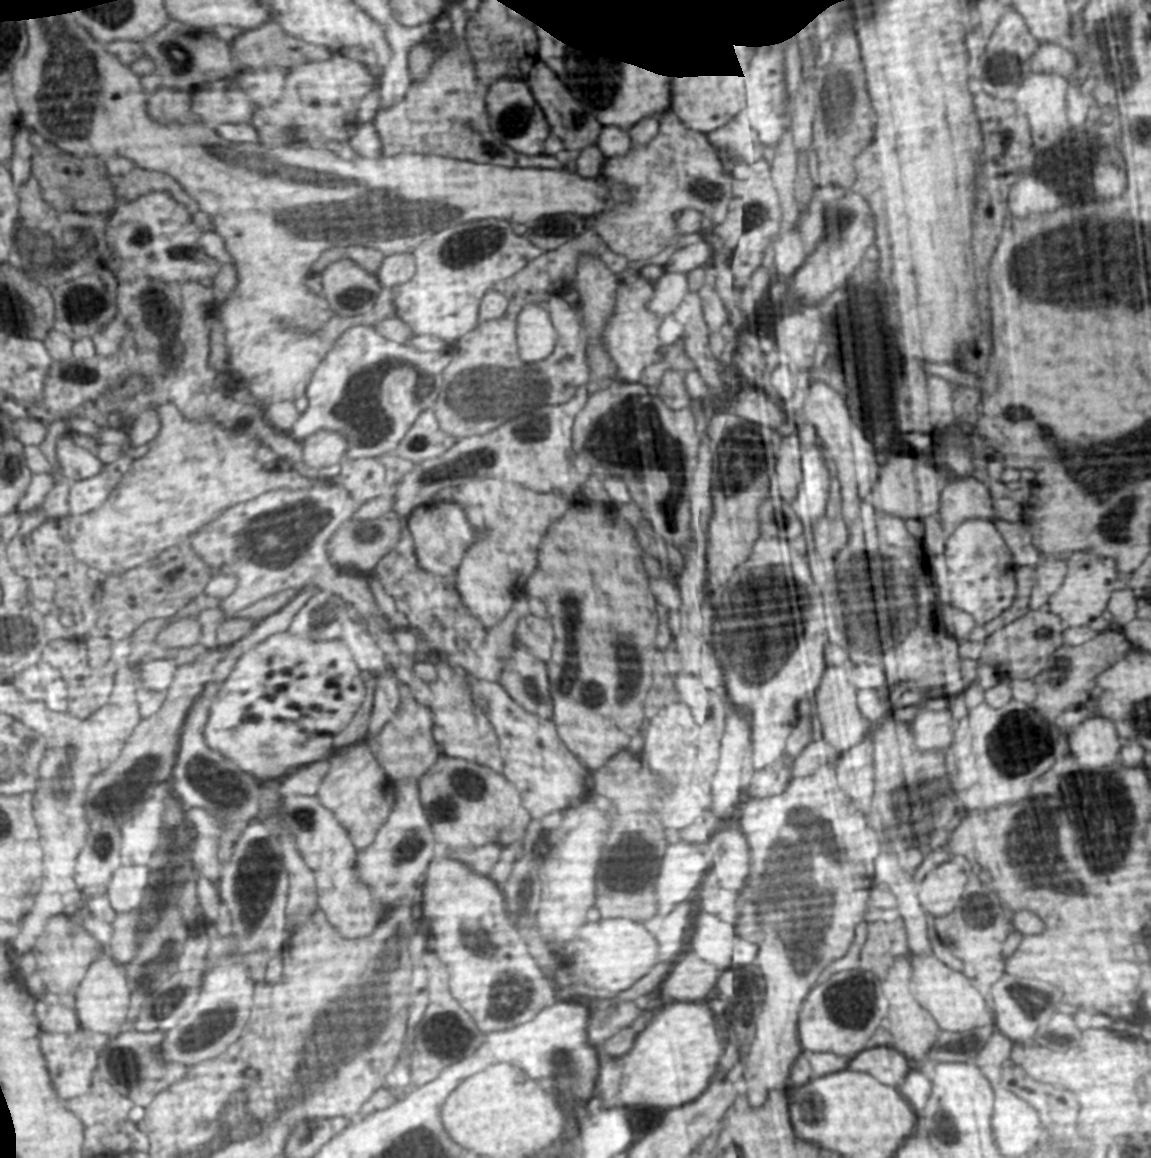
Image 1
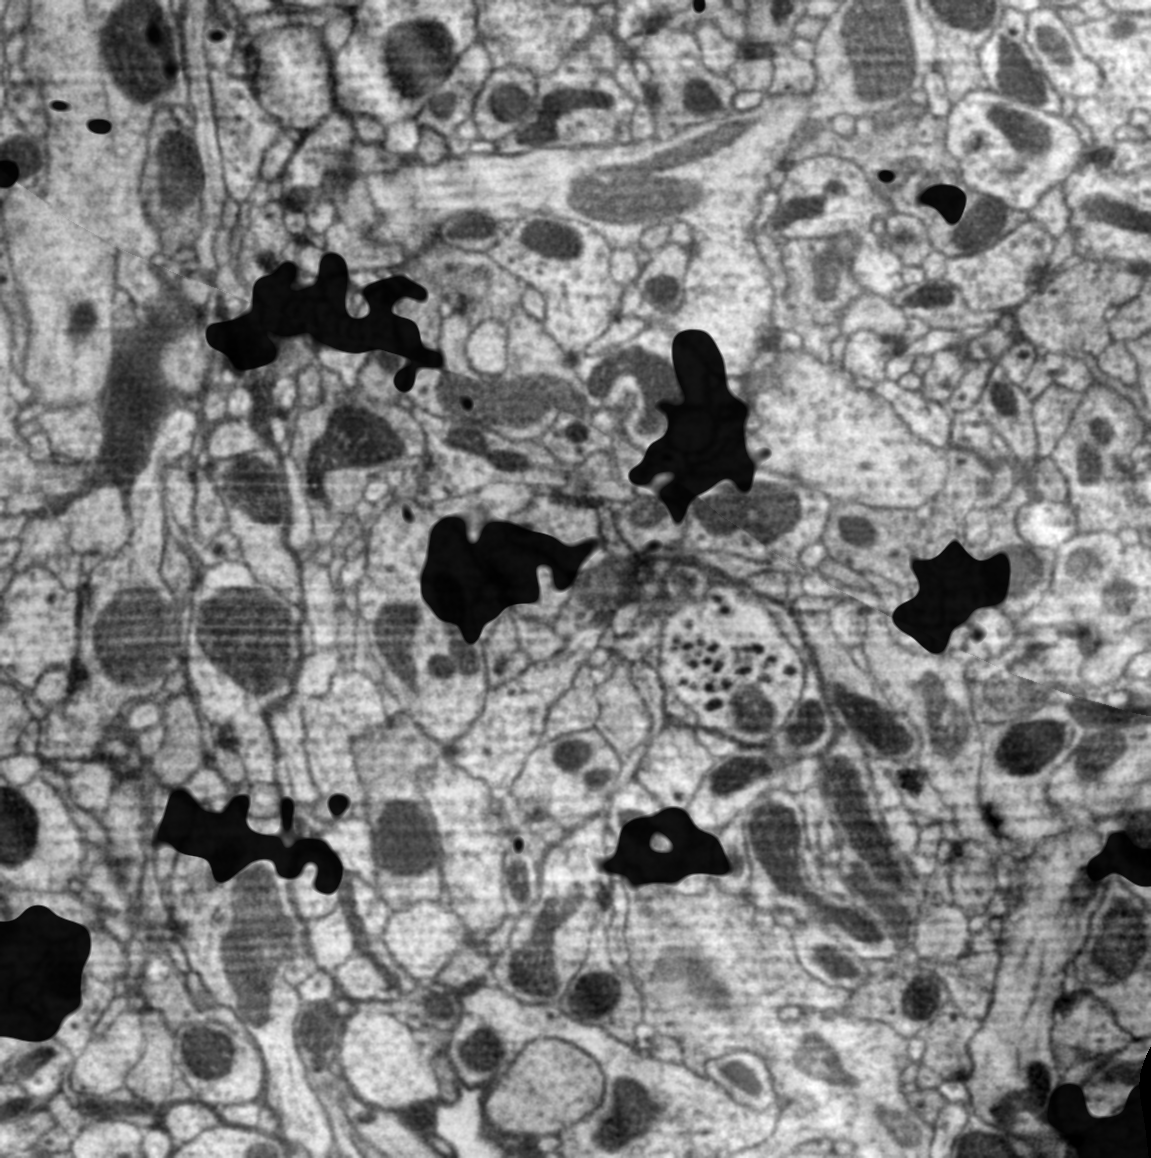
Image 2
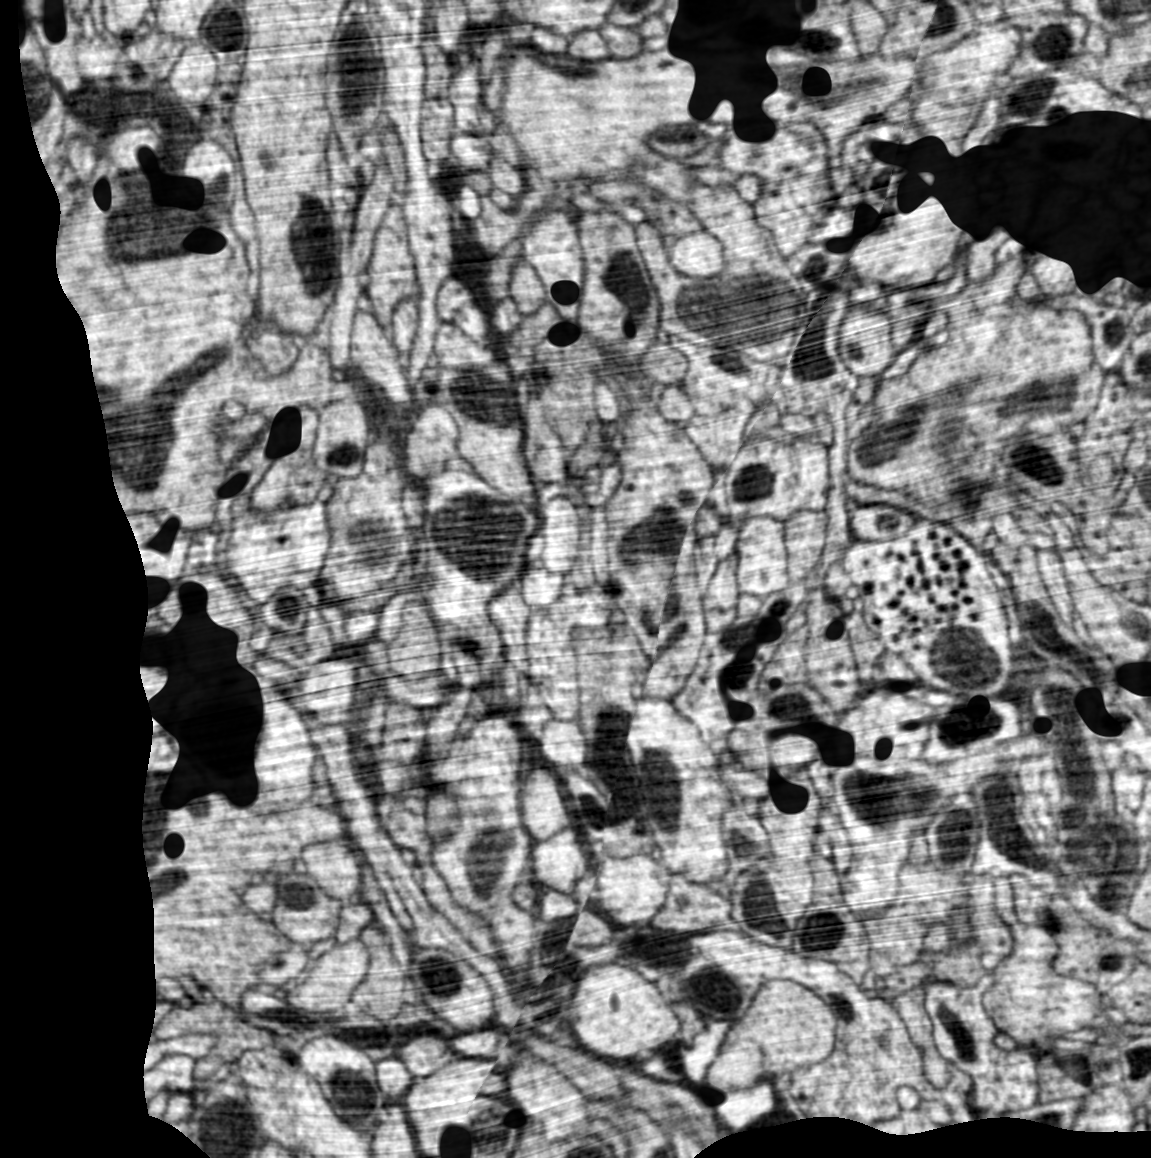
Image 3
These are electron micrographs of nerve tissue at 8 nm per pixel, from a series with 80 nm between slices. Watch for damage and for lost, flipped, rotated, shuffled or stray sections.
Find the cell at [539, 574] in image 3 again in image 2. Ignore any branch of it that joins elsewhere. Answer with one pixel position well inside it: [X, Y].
[318, 667]

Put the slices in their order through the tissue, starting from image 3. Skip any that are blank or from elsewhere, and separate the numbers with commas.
3, 2, 1

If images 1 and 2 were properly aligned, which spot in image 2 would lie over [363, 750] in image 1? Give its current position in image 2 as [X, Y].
[667, 720]

